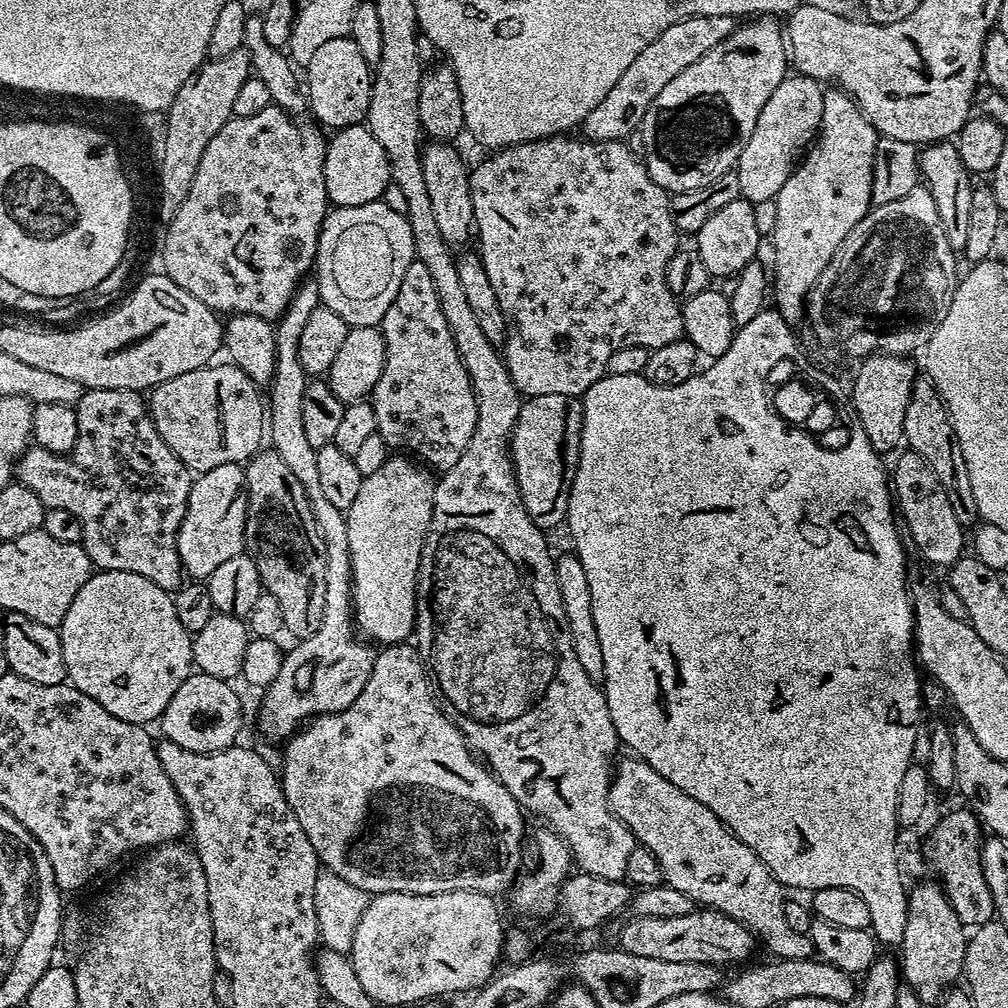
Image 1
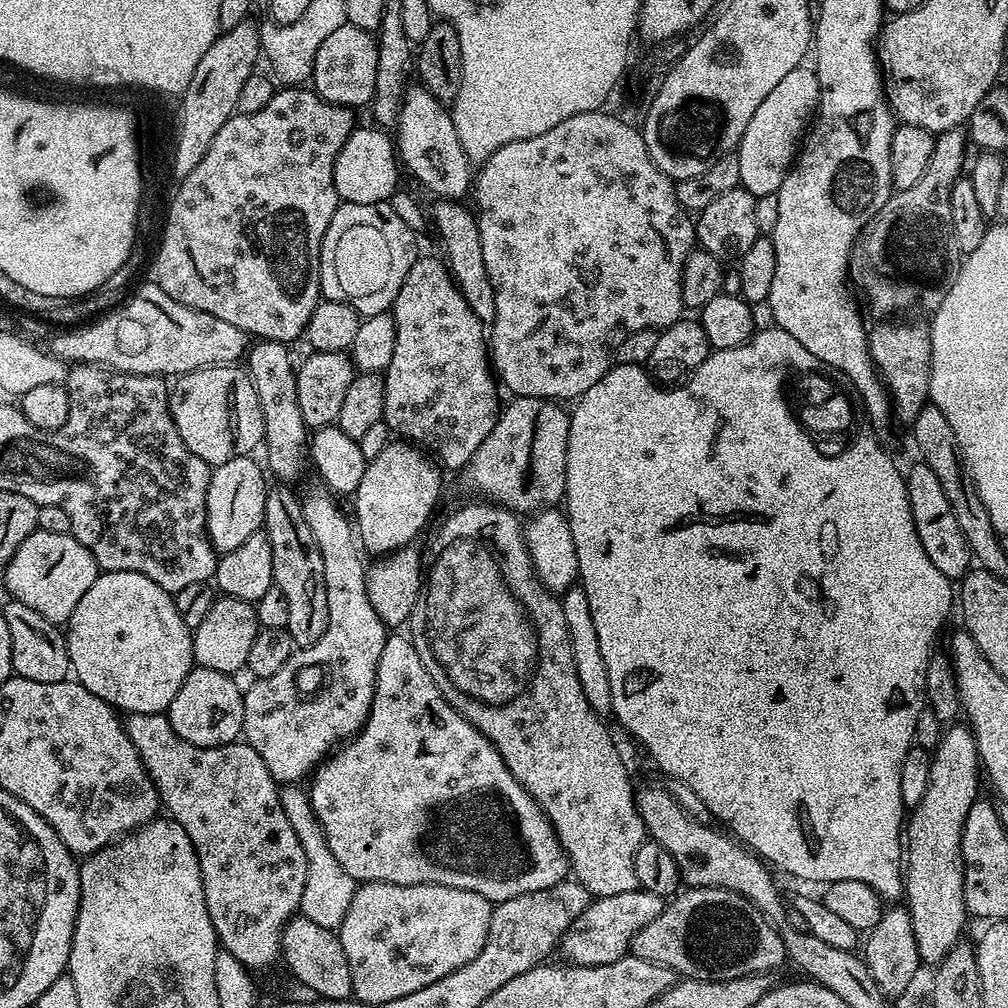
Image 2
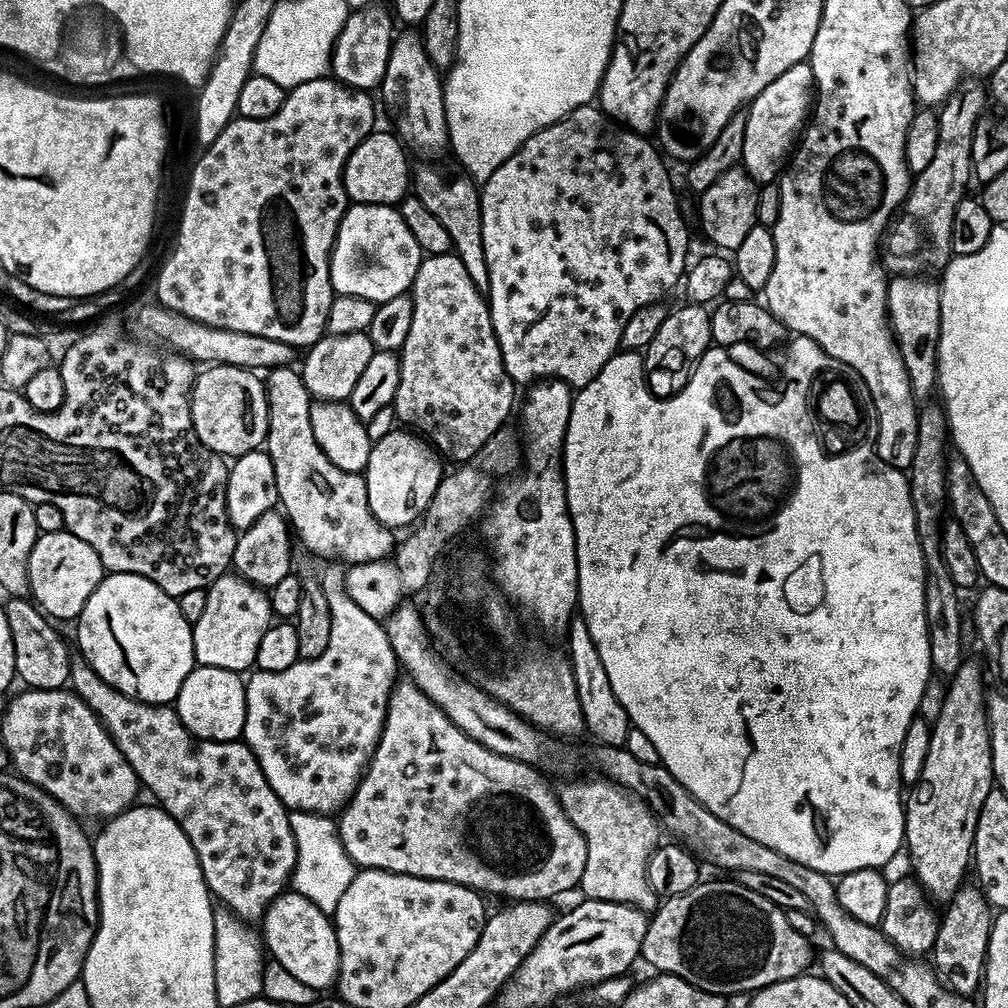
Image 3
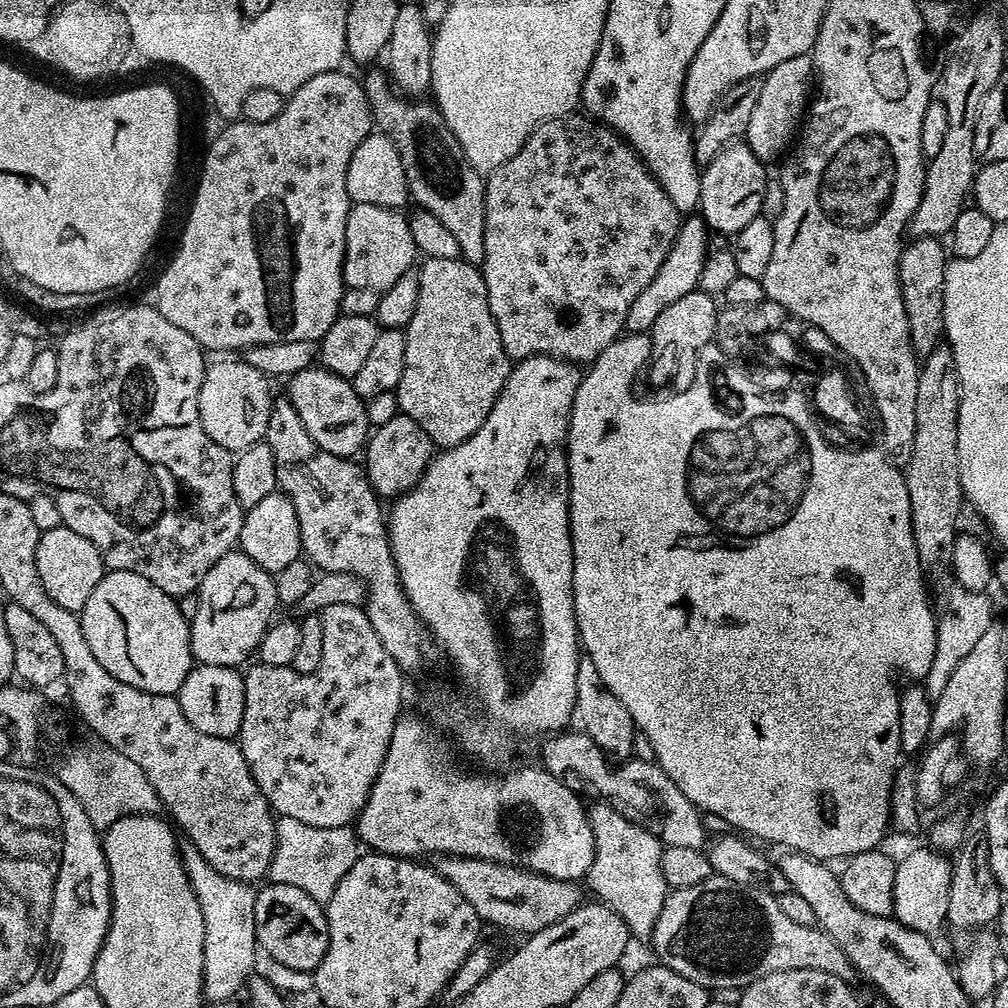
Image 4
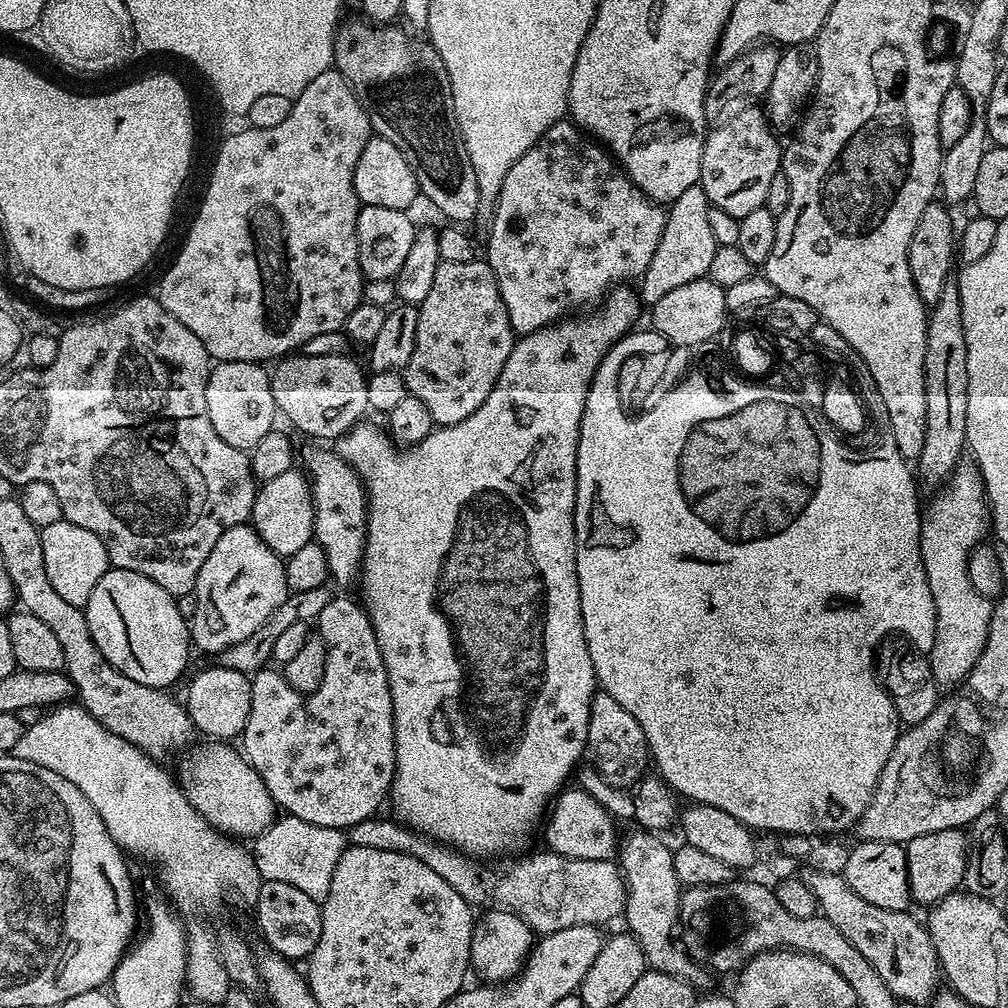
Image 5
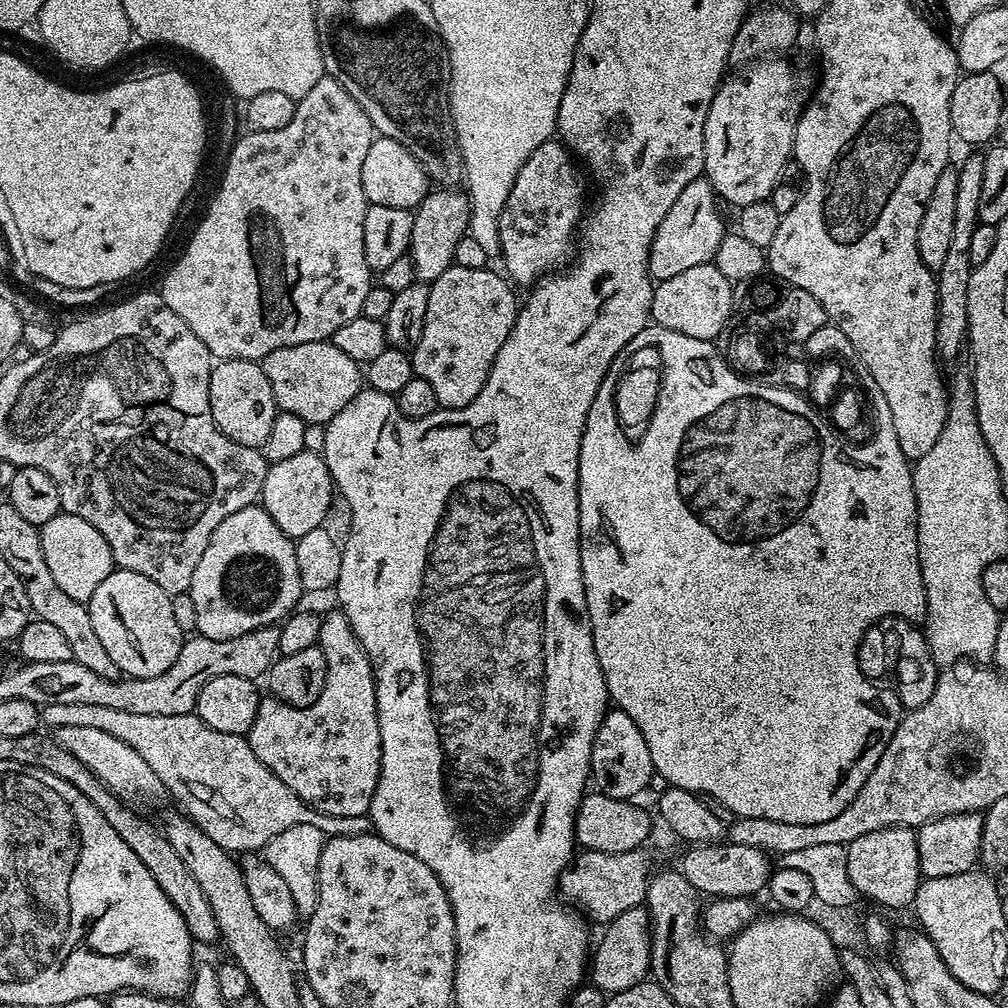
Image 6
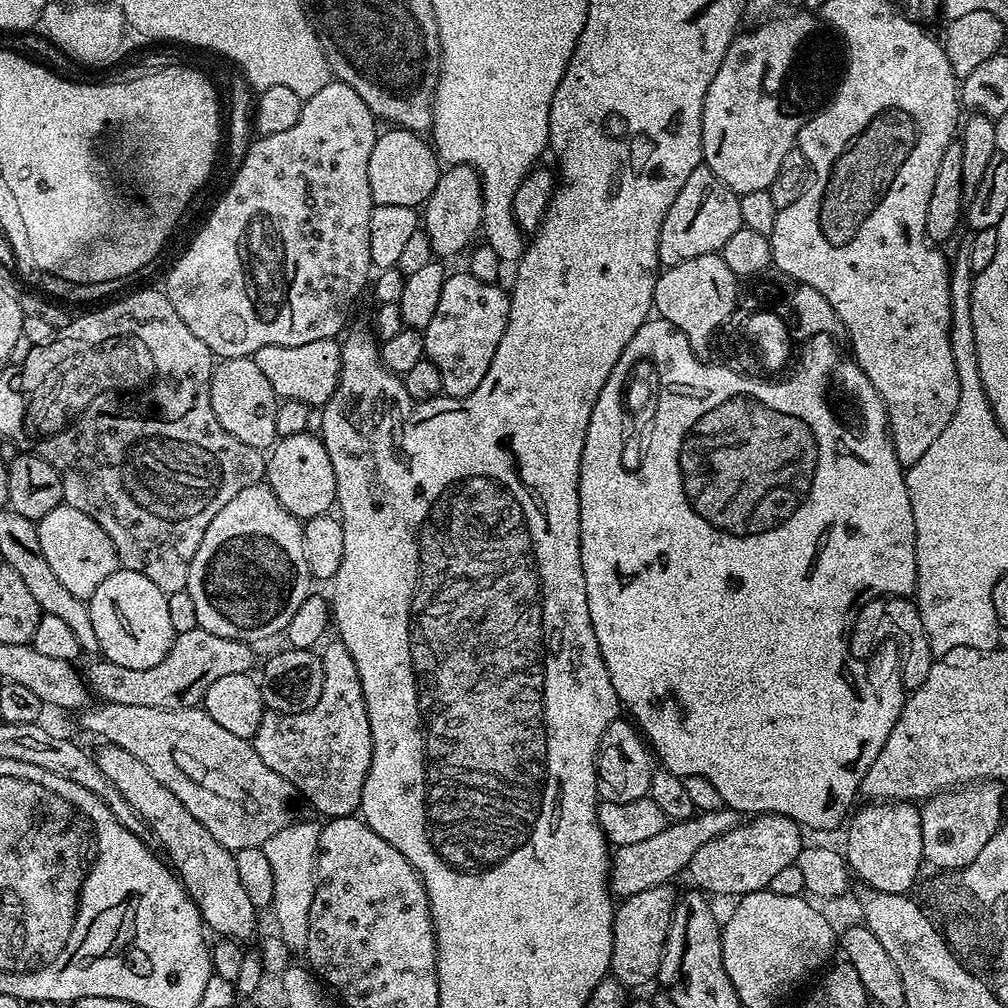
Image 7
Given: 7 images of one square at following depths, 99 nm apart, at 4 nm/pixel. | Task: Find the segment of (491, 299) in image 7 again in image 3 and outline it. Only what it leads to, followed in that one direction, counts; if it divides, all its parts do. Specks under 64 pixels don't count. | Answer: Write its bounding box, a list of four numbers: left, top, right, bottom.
[391,254,517,462]

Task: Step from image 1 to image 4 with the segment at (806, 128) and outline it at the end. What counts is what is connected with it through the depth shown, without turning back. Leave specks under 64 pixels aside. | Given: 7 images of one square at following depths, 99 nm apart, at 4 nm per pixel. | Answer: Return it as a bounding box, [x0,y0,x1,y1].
[746,55,814,161]

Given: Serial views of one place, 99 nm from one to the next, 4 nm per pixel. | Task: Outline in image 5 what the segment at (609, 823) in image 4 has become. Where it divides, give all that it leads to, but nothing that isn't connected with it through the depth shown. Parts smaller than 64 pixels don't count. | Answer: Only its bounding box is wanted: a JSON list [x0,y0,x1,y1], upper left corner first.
[618,830,709,990]

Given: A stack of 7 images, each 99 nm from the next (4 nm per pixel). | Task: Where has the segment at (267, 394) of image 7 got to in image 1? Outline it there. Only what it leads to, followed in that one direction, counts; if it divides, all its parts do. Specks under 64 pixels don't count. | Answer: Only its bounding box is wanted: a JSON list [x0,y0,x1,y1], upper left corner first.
[146,363,266,474]

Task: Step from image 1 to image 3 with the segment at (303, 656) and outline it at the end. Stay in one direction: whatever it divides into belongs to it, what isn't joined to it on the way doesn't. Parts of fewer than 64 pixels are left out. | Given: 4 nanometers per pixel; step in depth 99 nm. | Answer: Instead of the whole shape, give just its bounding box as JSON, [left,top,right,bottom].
[242,562,398,816]

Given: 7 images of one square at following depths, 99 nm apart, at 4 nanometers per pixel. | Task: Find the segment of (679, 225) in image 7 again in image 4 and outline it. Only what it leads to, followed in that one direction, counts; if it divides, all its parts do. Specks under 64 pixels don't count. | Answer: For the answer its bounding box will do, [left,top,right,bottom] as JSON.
[624,215,710,333]

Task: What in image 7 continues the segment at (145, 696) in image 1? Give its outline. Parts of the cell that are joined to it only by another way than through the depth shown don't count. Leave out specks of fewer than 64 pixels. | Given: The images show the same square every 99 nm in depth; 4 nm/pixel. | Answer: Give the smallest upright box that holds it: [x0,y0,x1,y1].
[87,568,174,670]

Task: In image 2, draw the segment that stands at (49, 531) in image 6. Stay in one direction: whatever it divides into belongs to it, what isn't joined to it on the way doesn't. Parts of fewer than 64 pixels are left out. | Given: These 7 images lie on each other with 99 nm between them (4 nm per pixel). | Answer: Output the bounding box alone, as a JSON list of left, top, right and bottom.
[3,531,102,626]

